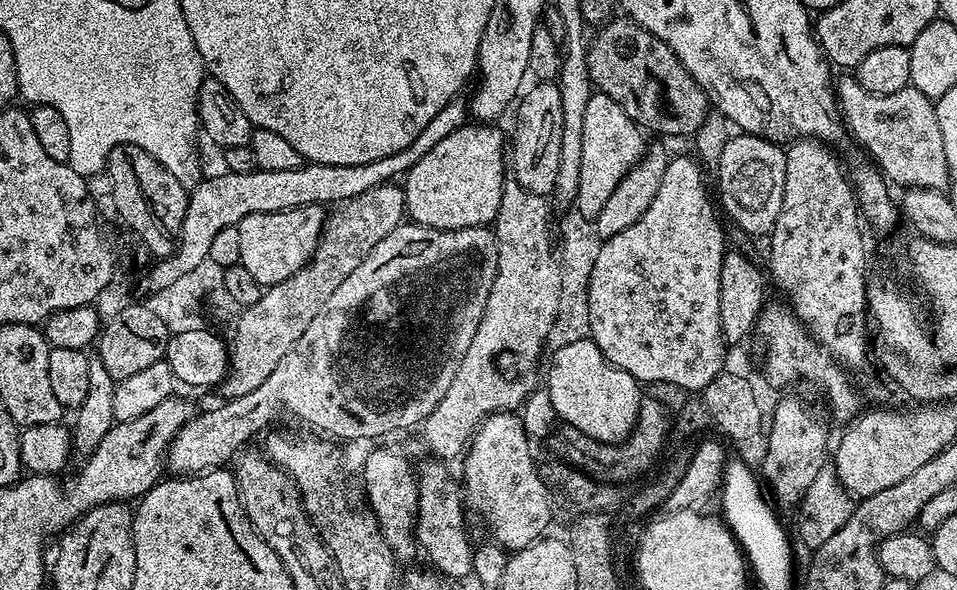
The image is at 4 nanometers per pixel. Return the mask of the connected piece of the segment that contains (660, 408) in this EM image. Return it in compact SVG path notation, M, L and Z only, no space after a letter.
M645 395L640 401L640 409L636 415L636 424L632 433L618 444L603 444L578 430L574 426L561 423L552 429L548 437L547 447L552 447L553 457L559 458L563 463L569 464L579 472L584 472L591 480L603 484L619 484L628 486L631 480L639 478L643 472L652 468L652 463L660 456L660 451L665 450L669 443L669 432L672 429L673 413L668 413L668 408L660 400Z

